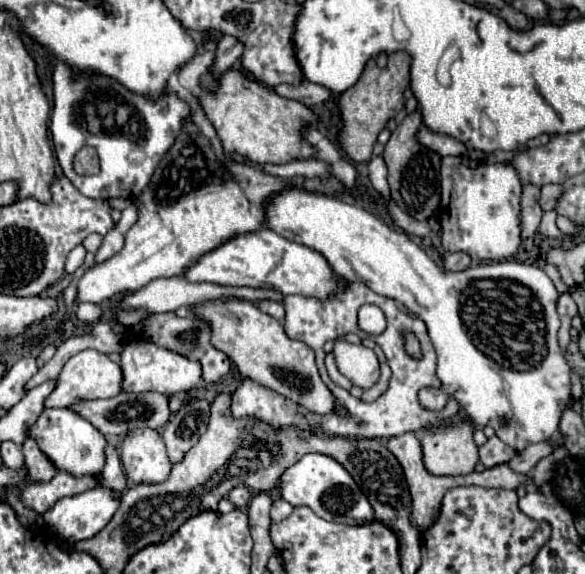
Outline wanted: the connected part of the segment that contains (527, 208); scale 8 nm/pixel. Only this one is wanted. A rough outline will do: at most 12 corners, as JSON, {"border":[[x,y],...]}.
{"border":[[526,184],[520,198],[522,240],[538,230],[540,186]]}

